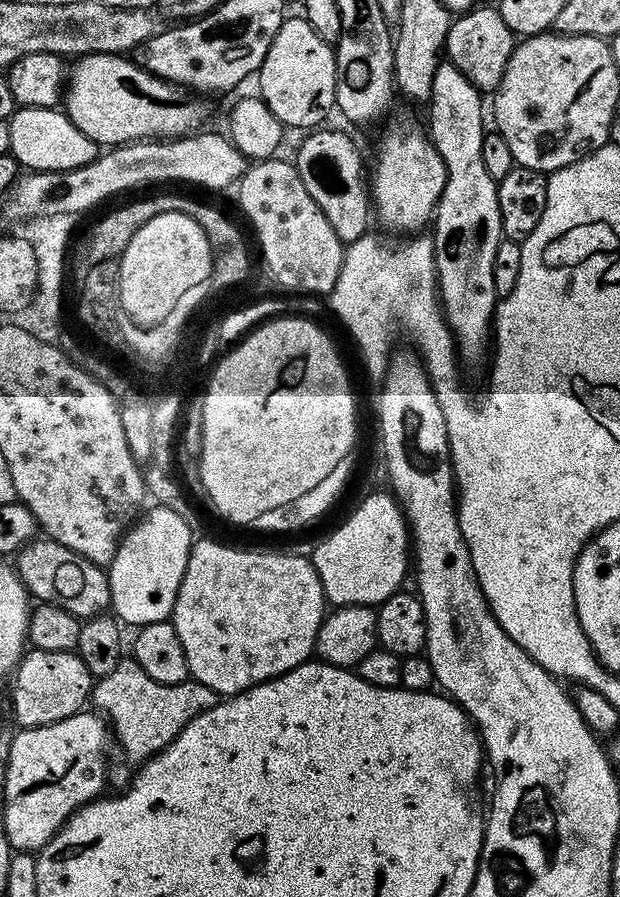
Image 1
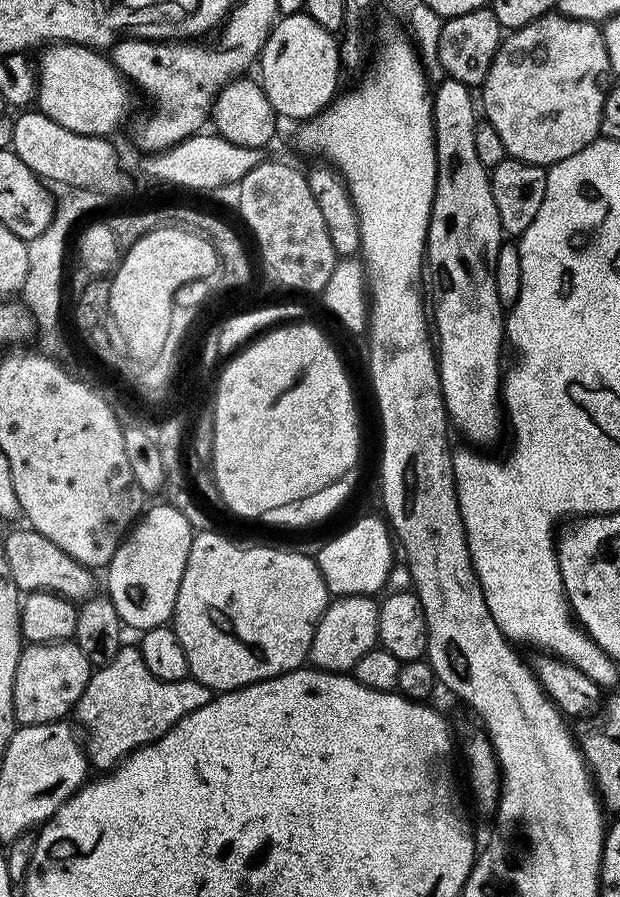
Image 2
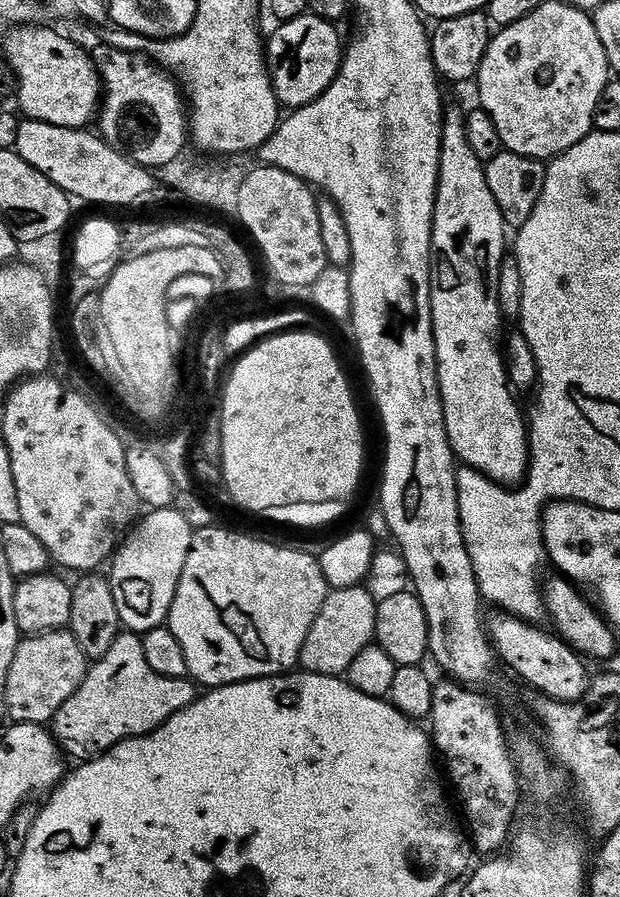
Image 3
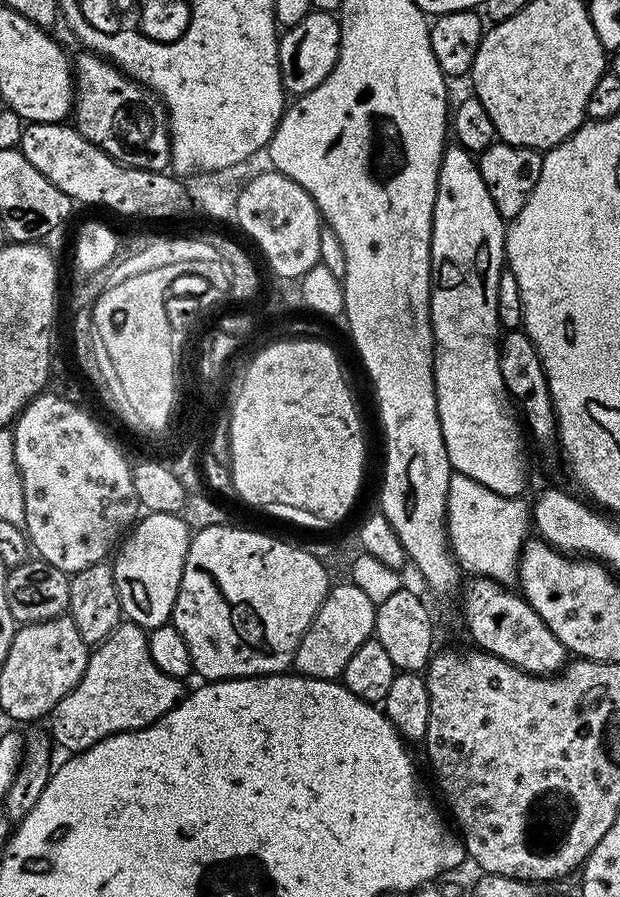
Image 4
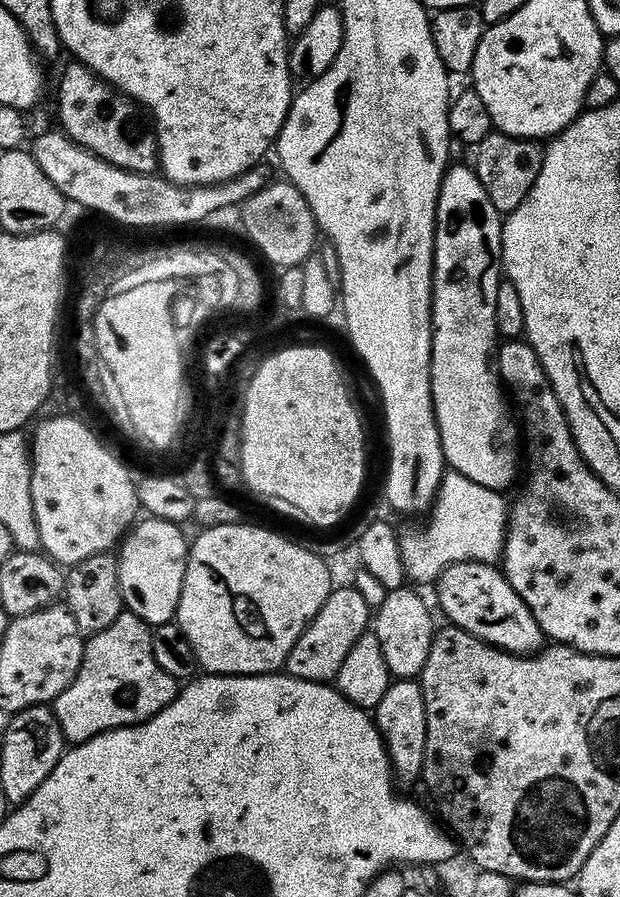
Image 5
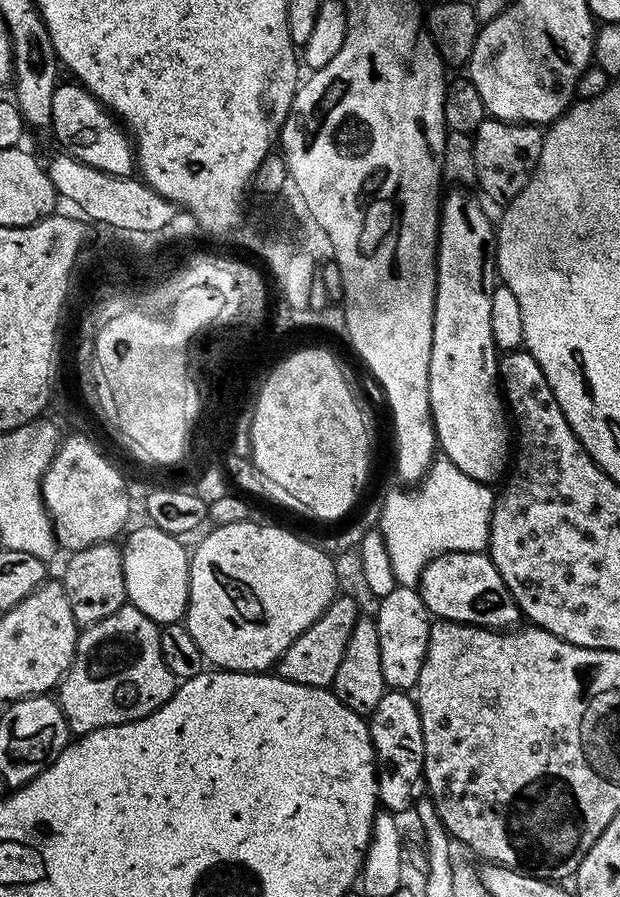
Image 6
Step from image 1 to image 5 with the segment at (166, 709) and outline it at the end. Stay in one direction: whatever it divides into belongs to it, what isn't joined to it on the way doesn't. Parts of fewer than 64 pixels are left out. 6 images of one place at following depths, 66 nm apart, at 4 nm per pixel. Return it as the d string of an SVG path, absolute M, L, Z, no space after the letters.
M125 610L106 630L98 630L98 634L85 639L82 662L74 682L50 705L69 745L86 742L111 728L140 724L158 714L158 710L176 697L178 682L158 666L154 646L150 646L151 637L152 628L148 623Z

